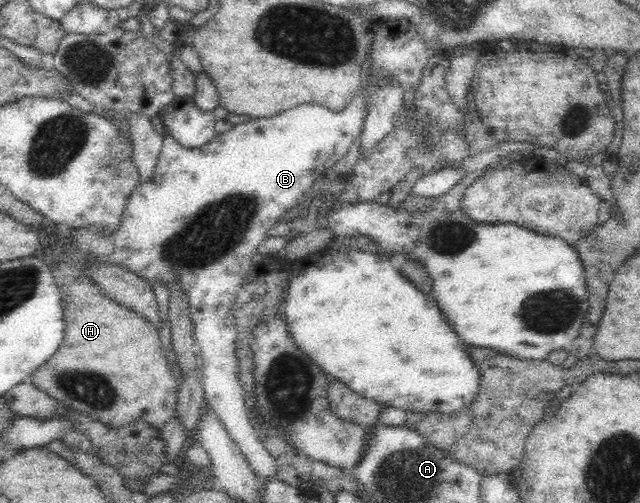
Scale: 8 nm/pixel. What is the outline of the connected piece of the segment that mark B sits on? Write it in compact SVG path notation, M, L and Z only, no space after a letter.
M379 19L373 23L374 41L369 54L370 71L364 77L366 83L363 90L343 110L335 112L326 106L305 103L269 118L251 118L234 124L227 132L217 132L200 148L186 148L171 135L163 135L162 150L151 178L142 180L127 197L123 216L113 232L103 232L96 228L65 229L58 236L57 242L47 245L50 250L59 250L64 254L65 263L79 265L83 272L86 272L89 265L123 265L137 277L149 281L151 289L157 283L164 285L169 299L175 293L187 297L187 317L191 319L191 335L201 366L204 400L219 415L223 427L241 449L261 487L281 480L278 478L280 474L274 458L262 443L259 430L253 425L245 402L243 383L239 381L234 300L238 292L247 286L247 276L251 268L256 266L252 258L258 252L258 246L269 238L269 230L284 220L286 210L309 196L317 179L323 177L326 170L345 156L359 139L374 92L382 87L382 82L385 79L395 79L403 92L416 90L420 85L427 61L437 52L426 45L416 28L417 21L409 19Z

